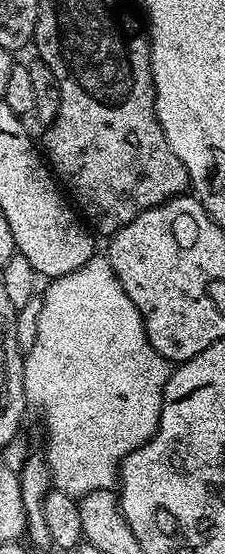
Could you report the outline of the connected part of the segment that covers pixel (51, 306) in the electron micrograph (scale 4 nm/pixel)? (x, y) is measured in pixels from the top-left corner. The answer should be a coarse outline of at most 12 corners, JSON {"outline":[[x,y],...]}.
{"outline":[[108,257],[54,278],[24,355],[52,489],[113,490],[171,363]]}

